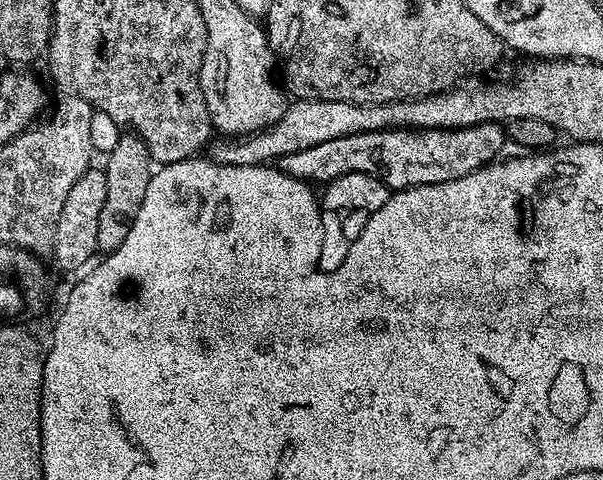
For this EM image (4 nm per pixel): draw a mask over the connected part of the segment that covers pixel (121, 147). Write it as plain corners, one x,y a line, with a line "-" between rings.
135,132
121,133
118,144
114,144
105,162
108,163
103,163
102,169
106,176
106,200
102,203
102,212
98,216
96,249
111,252
120,247
122,240
130,236
130,228
134,228
138,208
142,208
142,200
146,200
146,188
150,188
154,163
151,152

